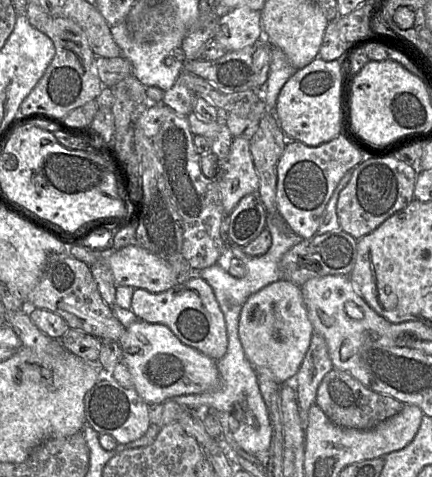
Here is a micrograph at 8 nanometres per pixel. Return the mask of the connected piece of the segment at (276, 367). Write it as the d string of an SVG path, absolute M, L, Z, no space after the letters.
M280 279L250 295L240 313L238 332L244 353L255 369L267 371L280 384L291 380L314 334L300 286Z

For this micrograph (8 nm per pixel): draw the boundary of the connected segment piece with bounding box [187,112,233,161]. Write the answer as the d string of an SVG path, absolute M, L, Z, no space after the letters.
M195 112L187 115L190 130L194 135L204 136L211 144L211 152L216 155L219 161L225 159L230 152L232 135L223 121L205 122Z

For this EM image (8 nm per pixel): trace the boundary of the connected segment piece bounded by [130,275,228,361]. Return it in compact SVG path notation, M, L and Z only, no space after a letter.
M181 277L172 288L159 293L134 289L131 311L139 320L166 325L185 345L195 348L215 361L227 351L228 338L224 315L212 287L201 277Z

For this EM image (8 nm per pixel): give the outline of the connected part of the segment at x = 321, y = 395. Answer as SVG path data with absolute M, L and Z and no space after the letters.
M333 369L325 375L317 392L316 404L336 425L357 430L368 430L399 414L404 404L389 396L374 392L345 371Z

